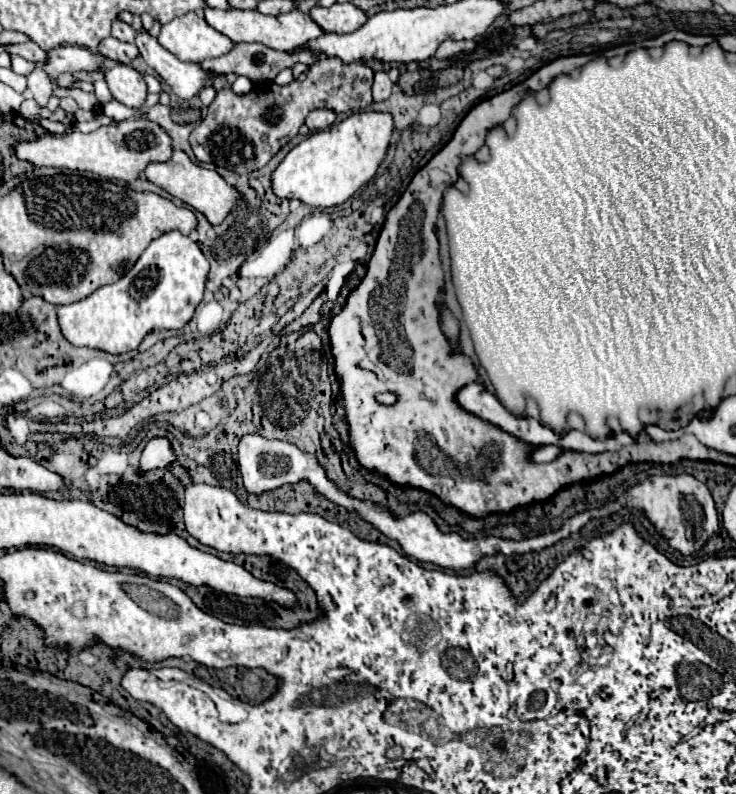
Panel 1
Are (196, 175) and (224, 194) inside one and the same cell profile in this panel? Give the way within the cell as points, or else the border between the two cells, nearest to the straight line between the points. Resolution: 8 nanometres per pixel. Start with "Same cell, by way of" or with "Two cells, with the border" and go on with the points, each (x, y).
Same cell, by way of (209, 188)

